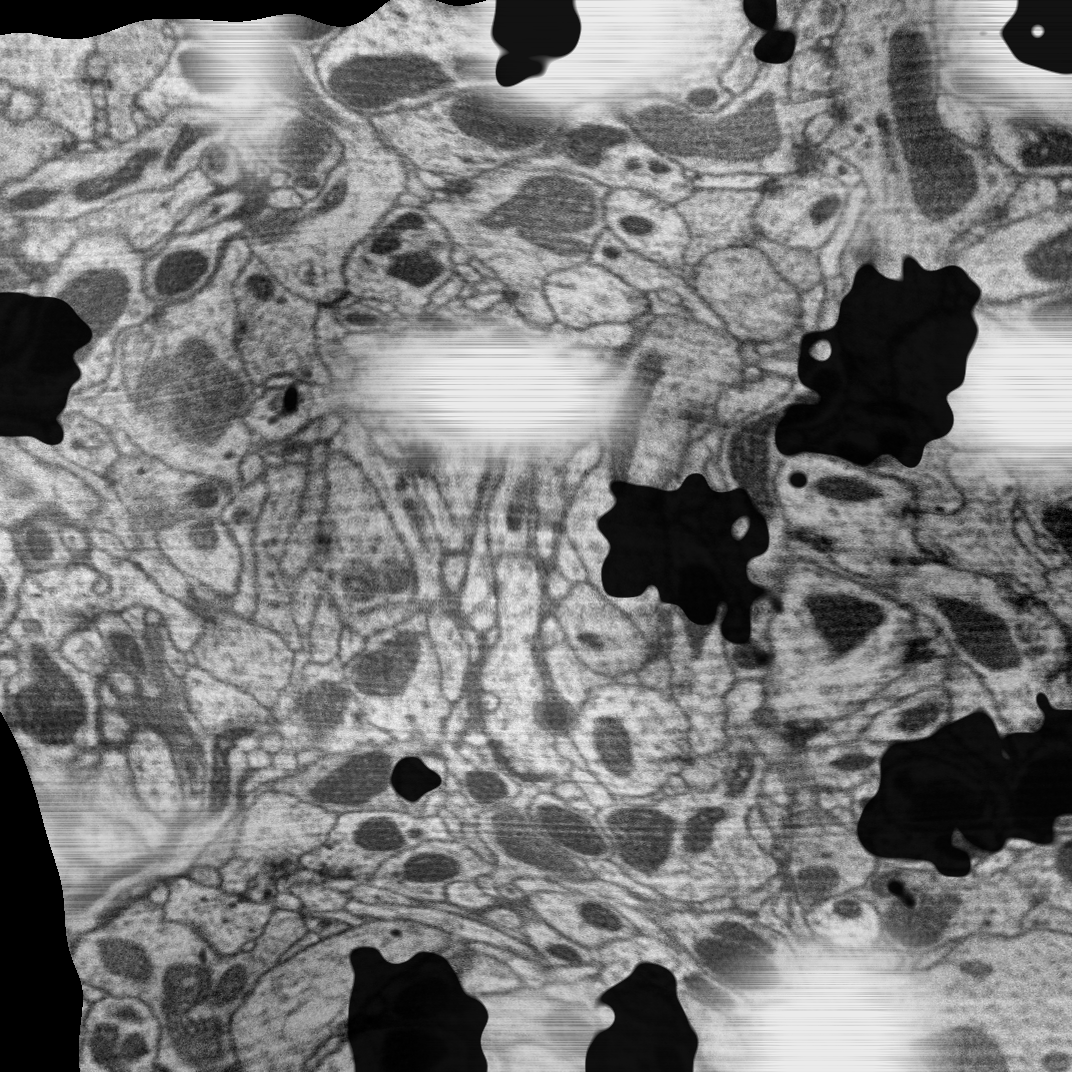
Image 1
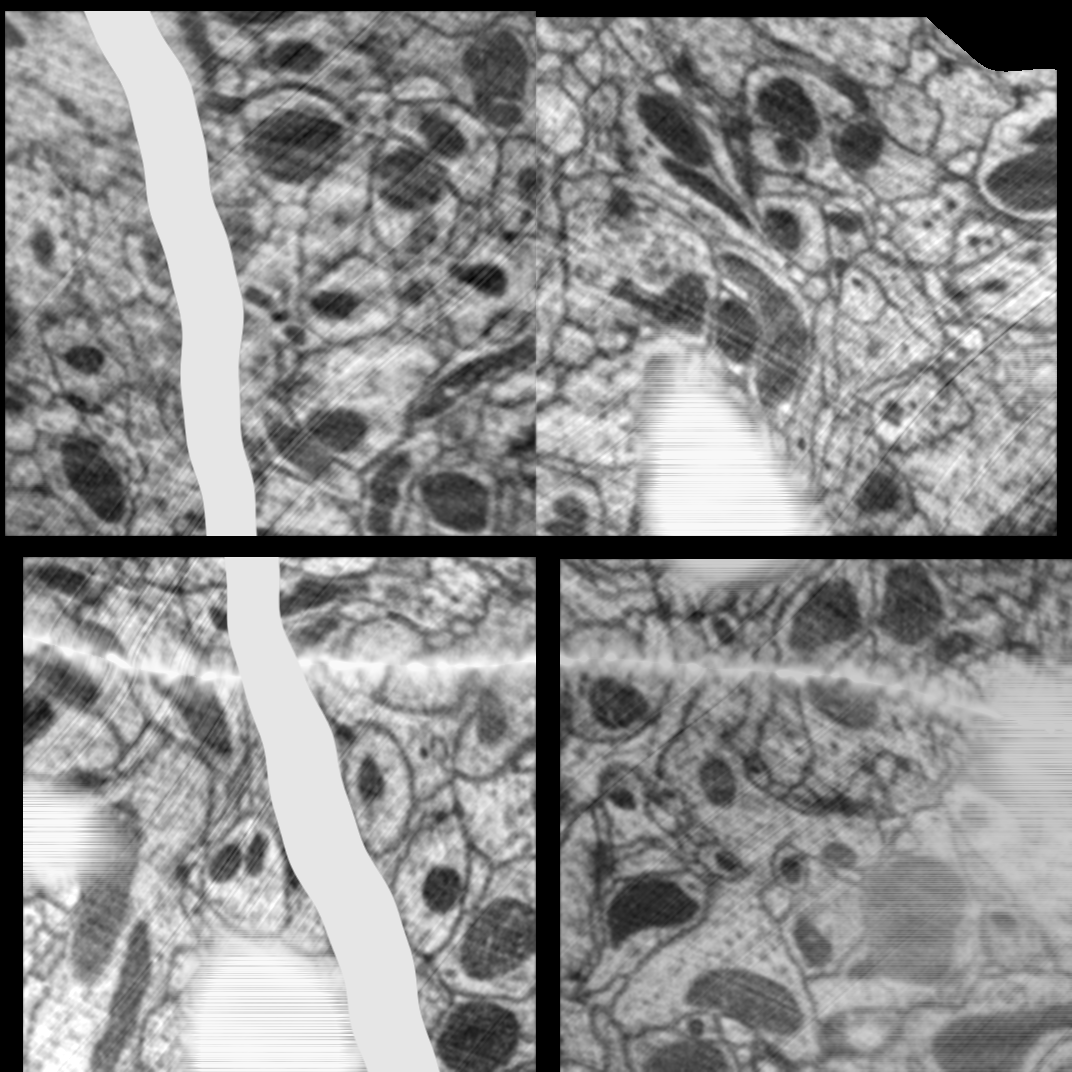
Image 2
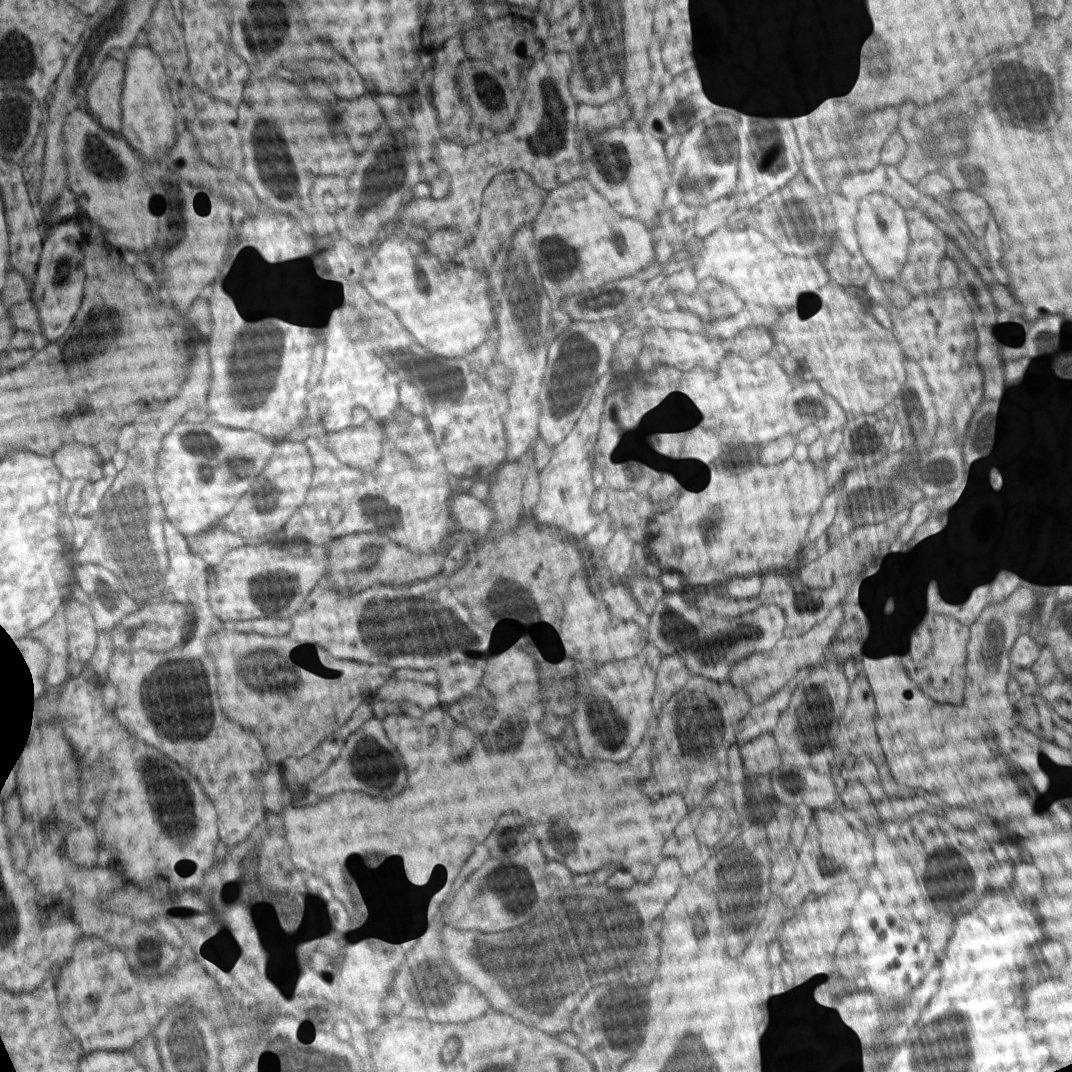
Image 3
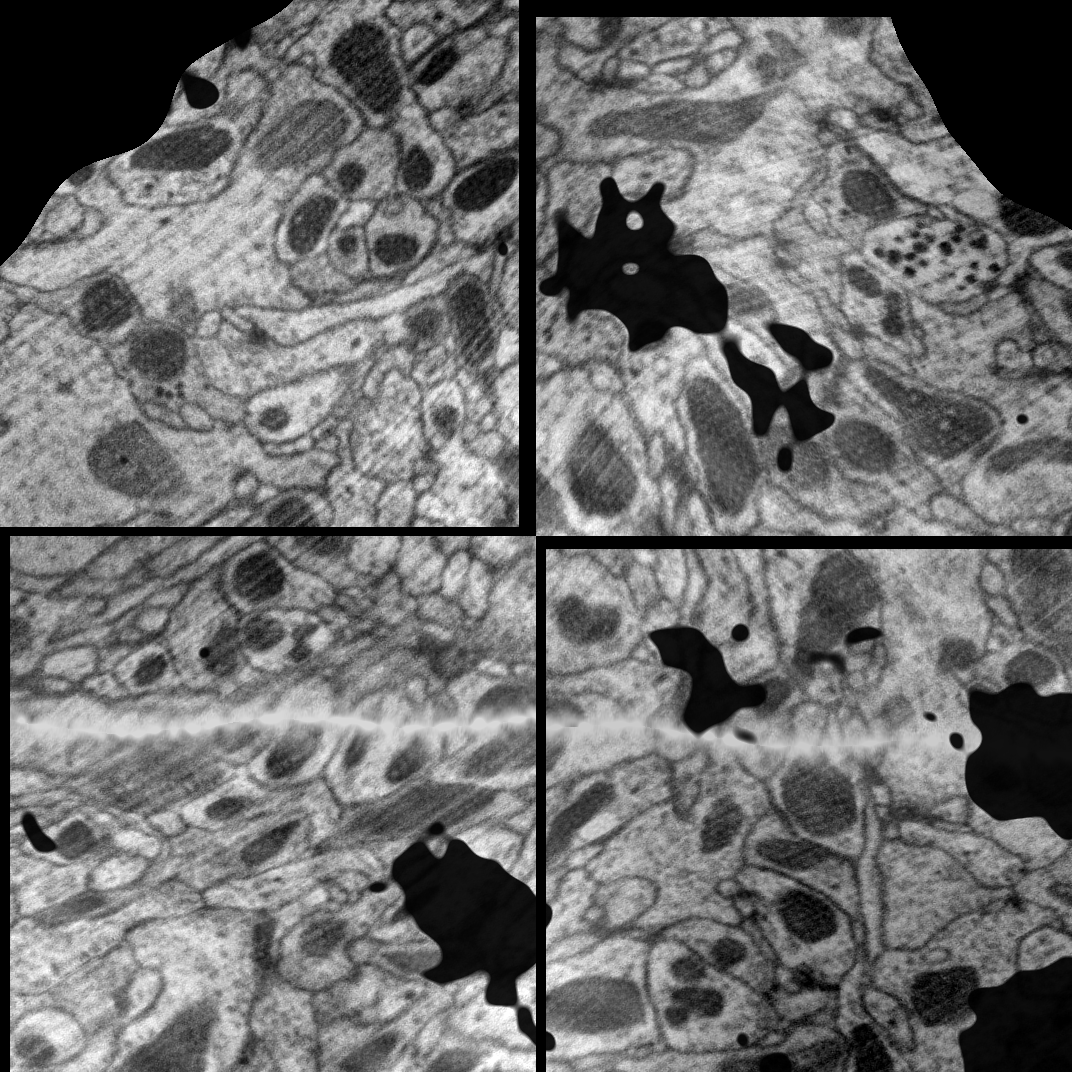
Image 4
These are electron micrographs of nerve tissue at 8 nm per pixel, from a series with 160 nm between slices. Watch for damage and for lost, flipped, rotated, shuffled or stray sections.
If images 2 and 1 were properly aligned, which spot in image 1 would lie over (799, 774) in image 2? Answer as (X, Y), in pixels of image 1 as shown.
(372, 451)

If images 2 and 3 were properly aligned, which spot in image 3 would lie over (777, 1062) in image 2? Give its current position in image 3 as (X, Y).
(343, 968)

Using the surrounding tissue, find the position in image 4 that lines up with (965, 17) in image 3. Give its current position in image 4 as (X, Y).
(47, 375)

